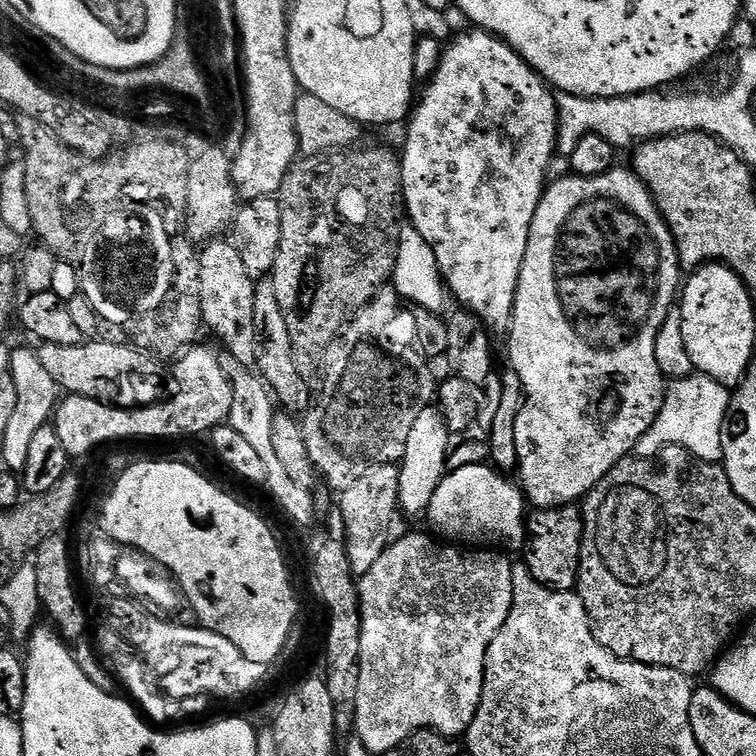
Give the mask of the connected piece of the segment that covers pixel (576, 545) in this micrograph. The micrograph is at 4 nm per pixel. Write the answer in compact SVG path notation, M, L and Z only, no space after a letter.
M576 504L535 509L526 520L522 563L542 586L551 588L554 592L573 591L580 573L580 547L583 541L584 514Z

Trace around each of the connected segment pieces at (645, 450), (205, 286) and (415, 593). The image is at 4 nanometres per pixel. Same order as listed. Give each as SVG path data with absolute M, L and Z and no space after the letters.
M693 374L681 380L671 381L664 393L664 405L660 408L658 418L650 426L646 435L636 443L635 455L640 458L656 456L667 445L673 444L674 446L682 446L688 452L694 453L699 460L720 464L724 459L722 430L724 429L724 420L728 417L729 403L729 389L718 383L717 380L711 380L708 376Z
M224 238L209 240L199 253L201 278L201 318L203 327L208 328L224 343L224 348L233 356L240 366L252 366L256 362L256 335L254 334L254 294L257 281L246 274L246 265L242 262L242 254L236 249L235 243L224 241Z
M412 530L400 540L389 543L382 558L378 558L378 562L374 562L374 566L370 566L370 570L366 570L366 574L359 577L358 580L362 650L360 651L354 736L370 754L392 752L395 748L397 751L403 745L404 740L410 738L410 734L414 734L419 728L433 728L435 732L441 732L443 736L453 738L463 737L467 733L470 722L474 722L474 714L478 714L478 702L482 698L484 667L486 666L486 654L490 650L490 642L494 642L498 630L502 630L502 626L512 609L512 599L514 598L512 569L514 564L513 561L510 562L504 557L507 555L503 551L465 550L463 547L449 546L431 535L428 536L423 536L422 533Z

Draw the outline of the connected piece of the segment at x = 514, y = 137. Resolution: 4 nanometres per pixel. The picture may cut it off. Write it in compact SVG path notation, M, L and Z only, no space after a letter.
M468 30L460 37L453 39L443 49L440 64L427 81L428 89L424 97L415 101L407 121L408 133L404 136L404 153L399 153L400 177L404 190L404 207L407 219L430 242L434 250L434 258L440 267L440 275L449 293L456 295L457 305L463 306L473 316L479 318L489 329L507 329L512 323L512 311L516 301L516 287L522 270L522 262L526 258L526 242L530 238L530 222L534 222L534 210L538 210L538 202L544 197L546 181L549 179L548 167L553 156L558 152L558 133L560 130L560 111L556 109L556 96L553 89L545 84L544 79L518 55L509 44L505 44L498 36L483 30Z

